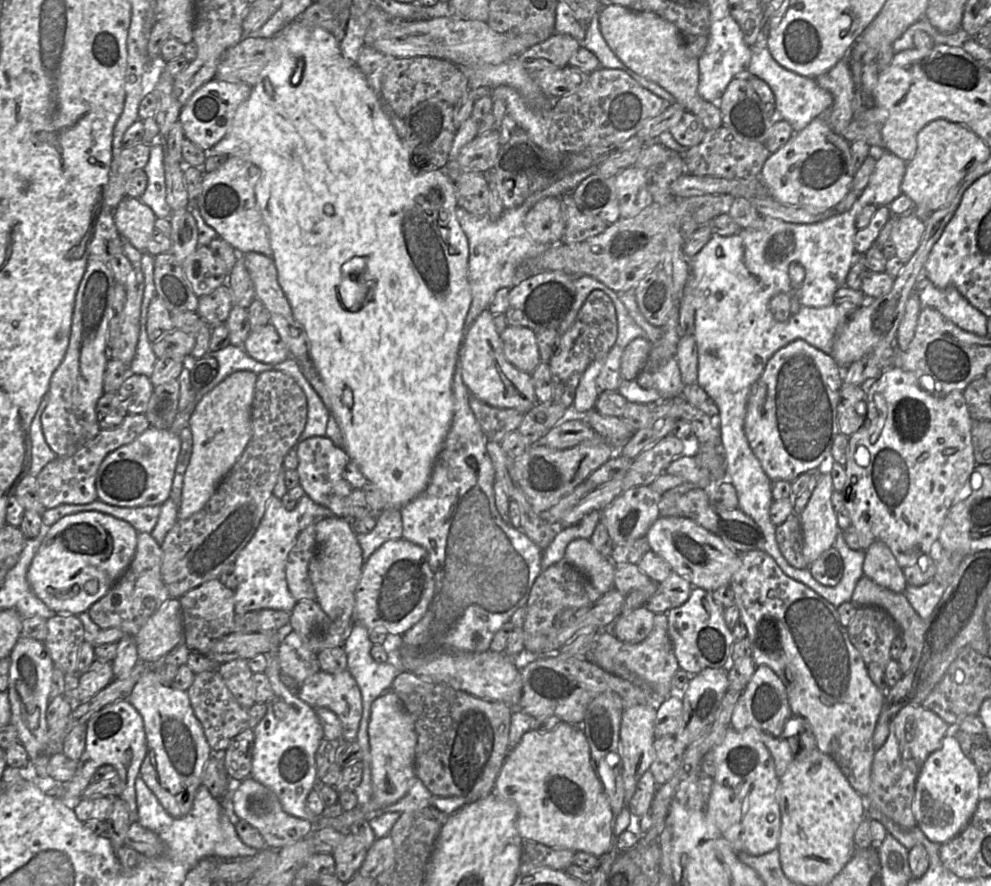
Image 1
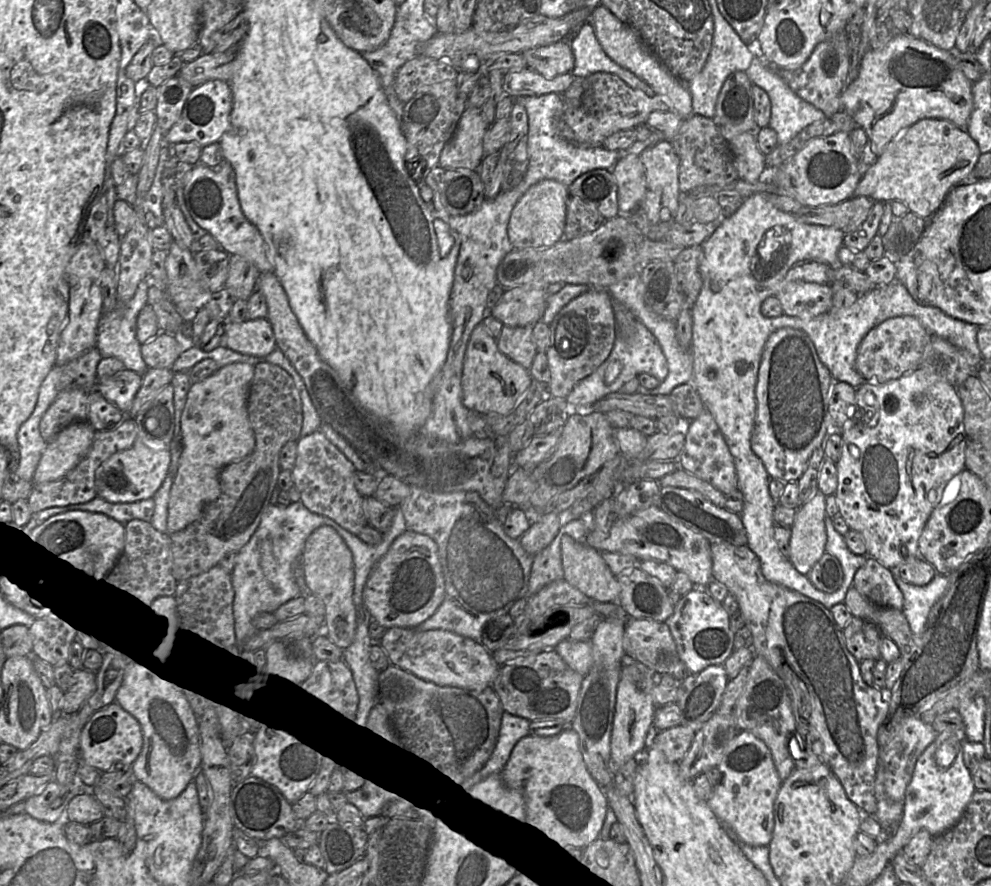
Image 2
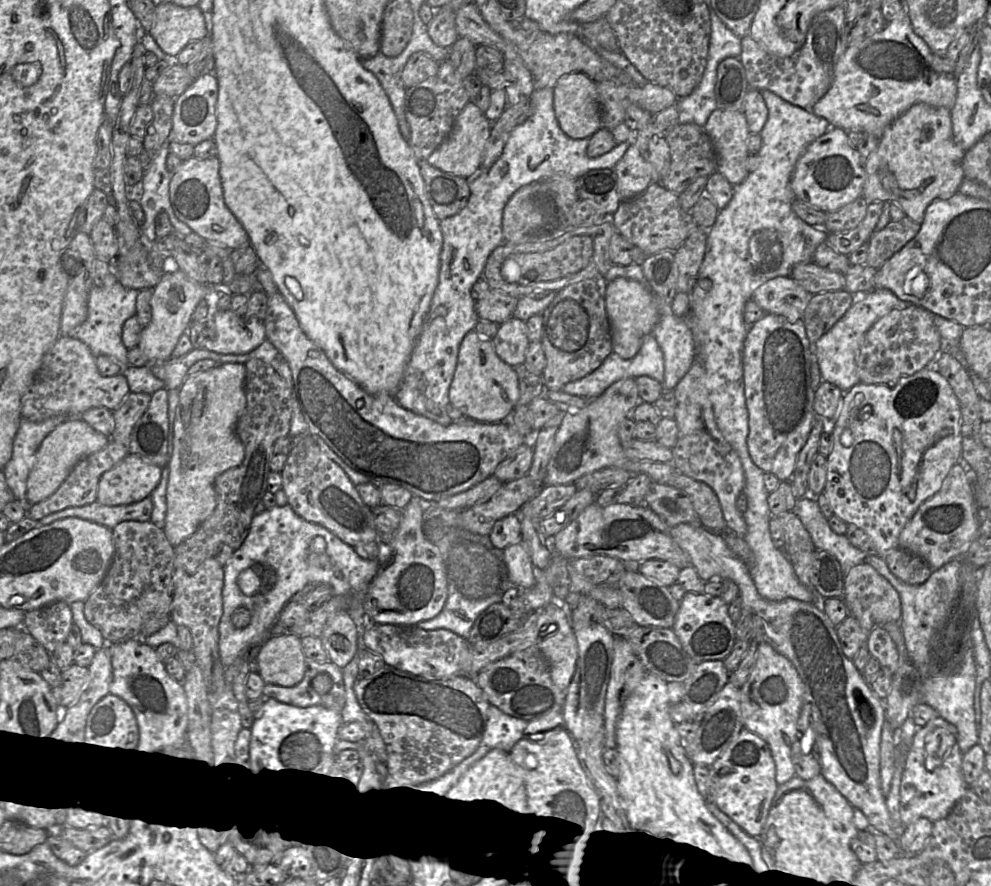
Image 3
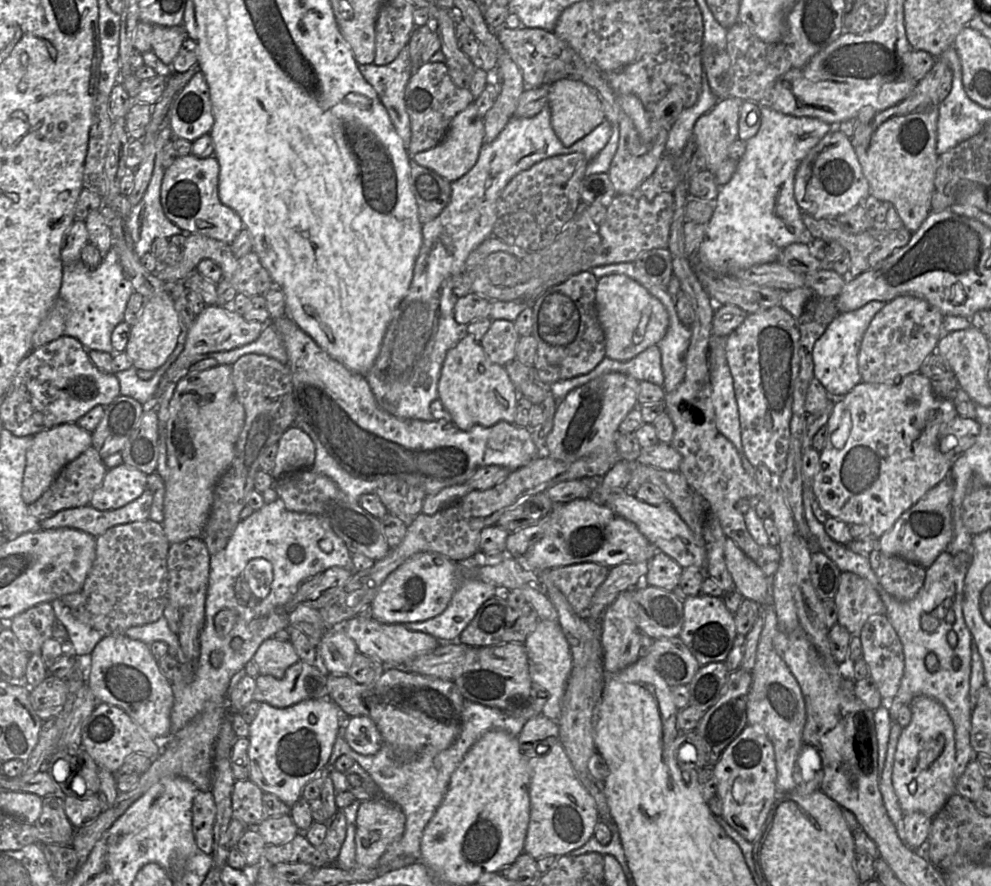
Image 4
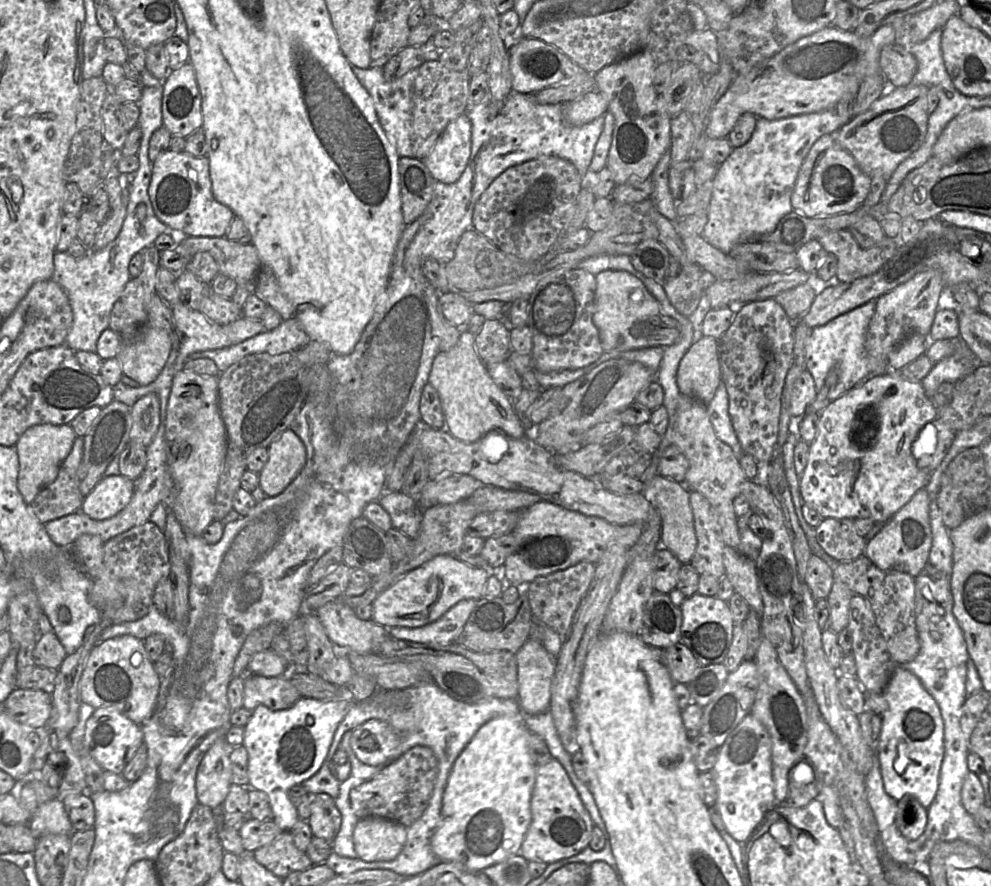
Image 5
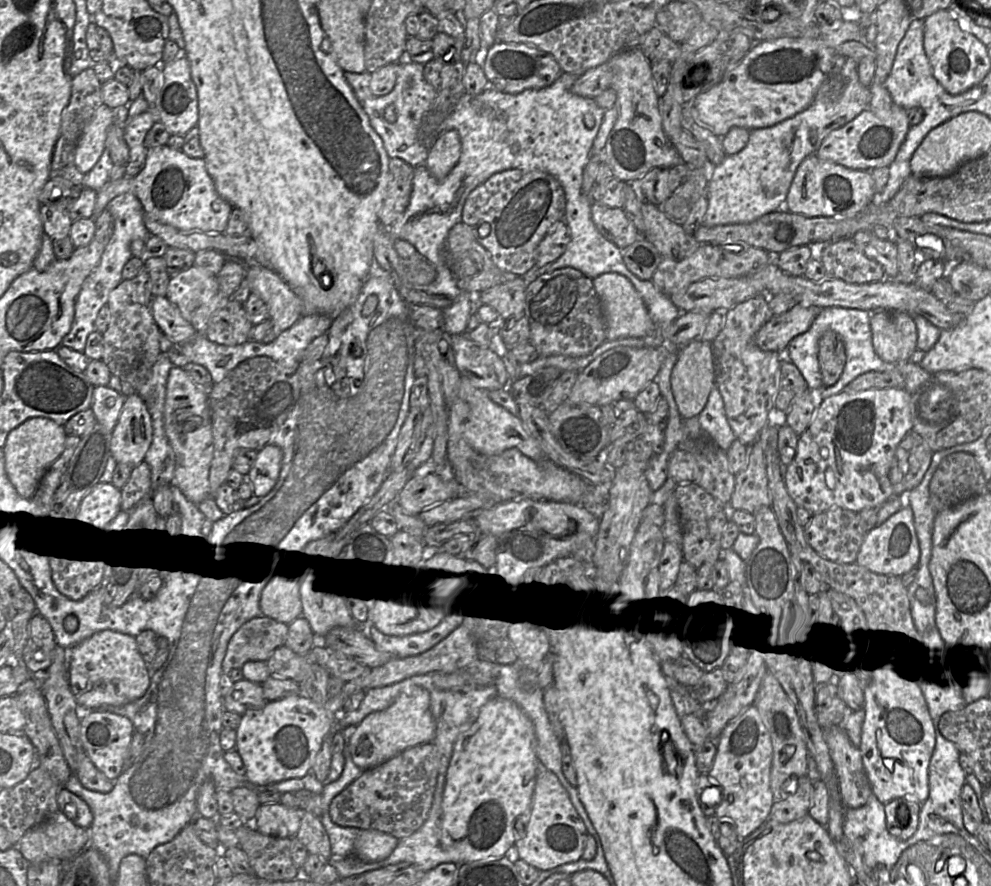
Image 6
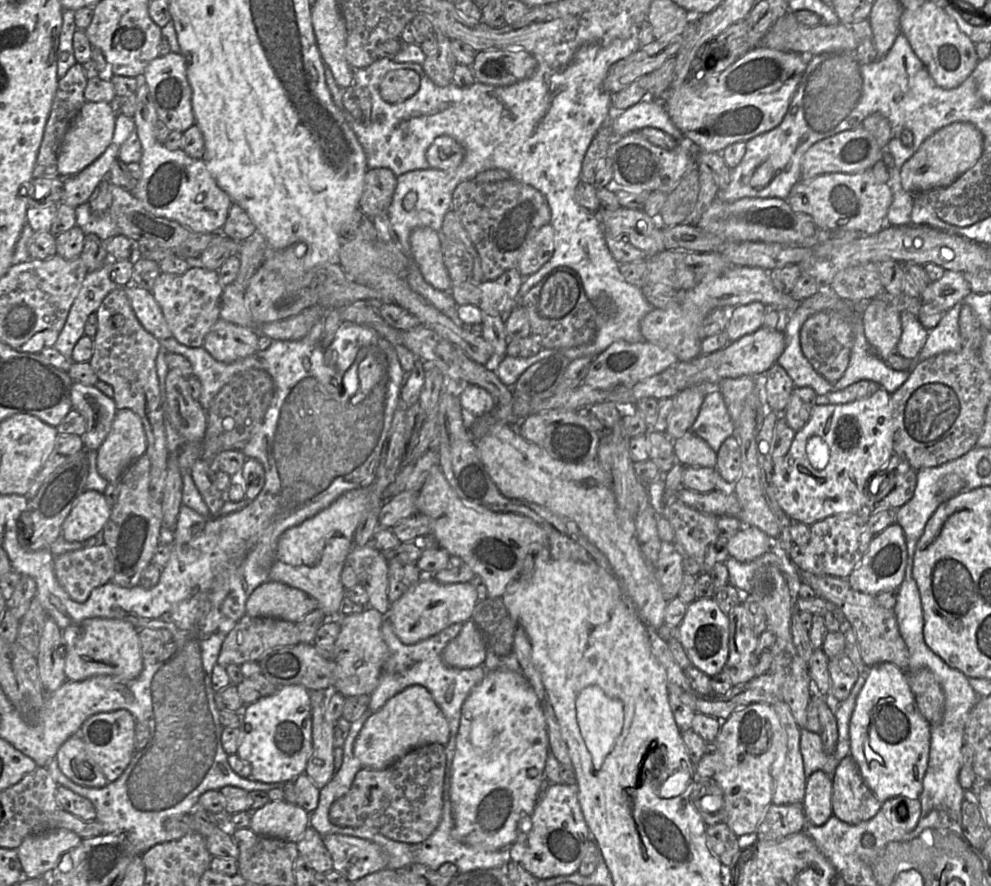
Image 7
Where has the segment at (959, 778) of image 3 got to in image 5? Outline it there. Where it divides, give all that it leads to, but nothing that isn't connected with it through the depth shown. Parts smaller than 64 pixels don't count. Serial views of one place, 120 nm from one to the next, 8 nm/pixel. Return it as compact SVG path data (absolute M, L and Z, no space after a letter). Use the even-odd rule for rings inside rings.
M896 666L882 695L888 708L882 715L876 756L884 789L896 801L912 795L927 809L938 791L945 751L944 722L939 706L918 677L903 666Z

